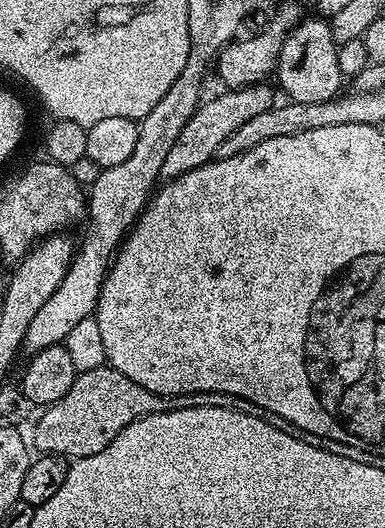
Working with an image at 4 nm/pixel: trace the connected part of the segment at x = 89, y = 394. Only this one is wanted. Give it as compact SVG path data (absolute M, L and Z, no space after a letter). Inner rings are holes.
M104 366L95 370L87 370L77 375L75 382L71 386L71 390L67 390L67 394L63 394L63 398L59 398L59 402L48 405L42 411L45 413L38 418L37 425L33 428L33 440L31 436L31 444L38 453L51 456L76 458L78 456L99 454L99 450L111 446L111 441L115 438L115 434L119 434L119 430L131 426L131 422L135 422L144 416L150 416L156 412L168 412L171 404L175 408L223 406L224 408L239 410L240 412L254 411L253 404L247 402L247 398L239 398L231 394L219 394L218 392L196 392L195 394L187 394L186 396L175 396L170 400L168 396L160 396L151 390L143 390L143 386L139 386L139 382L131 382L131 378L127 378L127 374L119 374L119 370Z

